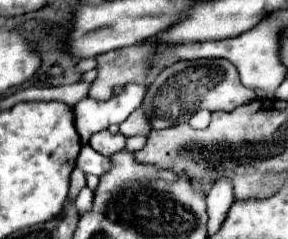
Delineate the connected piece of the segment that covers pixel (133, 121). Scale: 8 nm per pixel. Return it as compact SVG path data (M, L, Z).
M142 107L136 109L122 125L120 125L120 133L124 137L134 137L134 135L146 135L150 133L150 125L146 125L146 119L142 117Z

